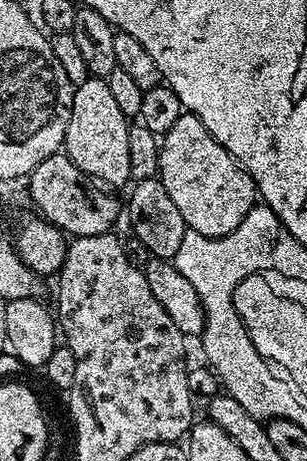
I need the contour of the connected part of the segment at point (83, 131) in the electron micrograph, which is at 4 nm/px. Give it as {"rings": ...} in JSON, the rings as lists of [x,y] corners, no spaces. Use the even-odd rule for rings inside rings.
{"rings":[[[89,76],[84,83],[76,86],[70,122],[66,128],[64,152],[67,157],[80,167],[80,171],[106,187],[127,184],[130,181],[128,167],[128,131],[131,122],[120,111],[112,91],[108,91],[108,83],[101,77]]]}

